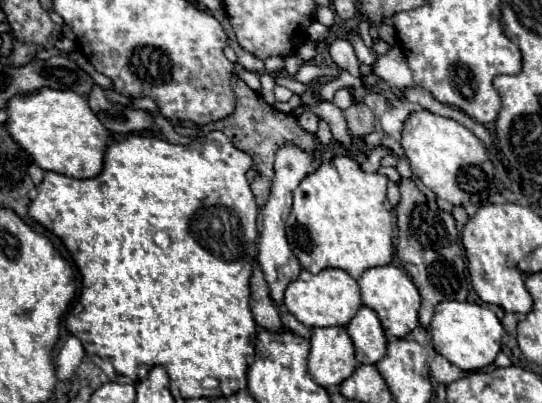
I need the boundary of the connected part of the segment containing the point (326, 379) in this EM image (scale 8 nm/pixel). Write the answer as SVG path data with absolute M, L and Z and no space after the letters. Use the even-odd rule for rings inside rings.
M312 328L308 374L320 386L342 384L358 366L346 328Z

